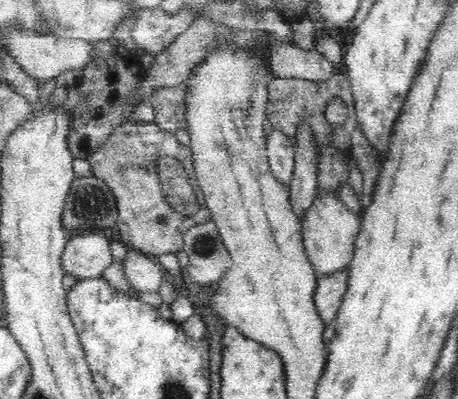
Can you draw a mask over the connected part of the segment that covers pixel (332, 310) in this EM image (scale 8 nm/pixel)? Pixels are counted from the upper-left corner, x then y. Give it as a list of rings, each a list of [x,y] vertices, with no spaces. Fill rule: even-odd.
[[[349,265],[333,273],[318,274],[315,304],[326,327],[336,318],[349,286]]]

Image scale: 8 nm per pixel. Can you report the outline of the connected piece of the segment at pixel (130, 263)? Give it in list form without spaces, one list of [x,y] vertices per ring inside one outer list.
[[[129,250],[121,265],[128,285],[138,292],[157,292],[162,286],[163,269],[151,256]]]

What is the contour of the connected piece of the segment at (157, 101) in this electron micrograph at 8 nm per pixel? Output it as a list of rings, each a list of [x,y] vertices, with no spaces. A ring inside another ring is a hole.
[[[185,83],[161,89],[154,94],[150,104],[155,111],[154,122],[172,133],[187,128],[185,121]]]

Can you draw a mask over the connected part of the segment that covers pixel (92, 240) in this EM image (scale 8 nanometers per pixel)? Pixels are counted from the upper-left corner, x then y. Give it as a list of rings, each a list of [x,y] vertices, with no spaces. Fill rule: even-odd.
[[[95,232],[69,237],[60,255],[63,274],[70,274],[70,278],[79,281],[100,278],[114,264],[110,242],[106,236]]]

